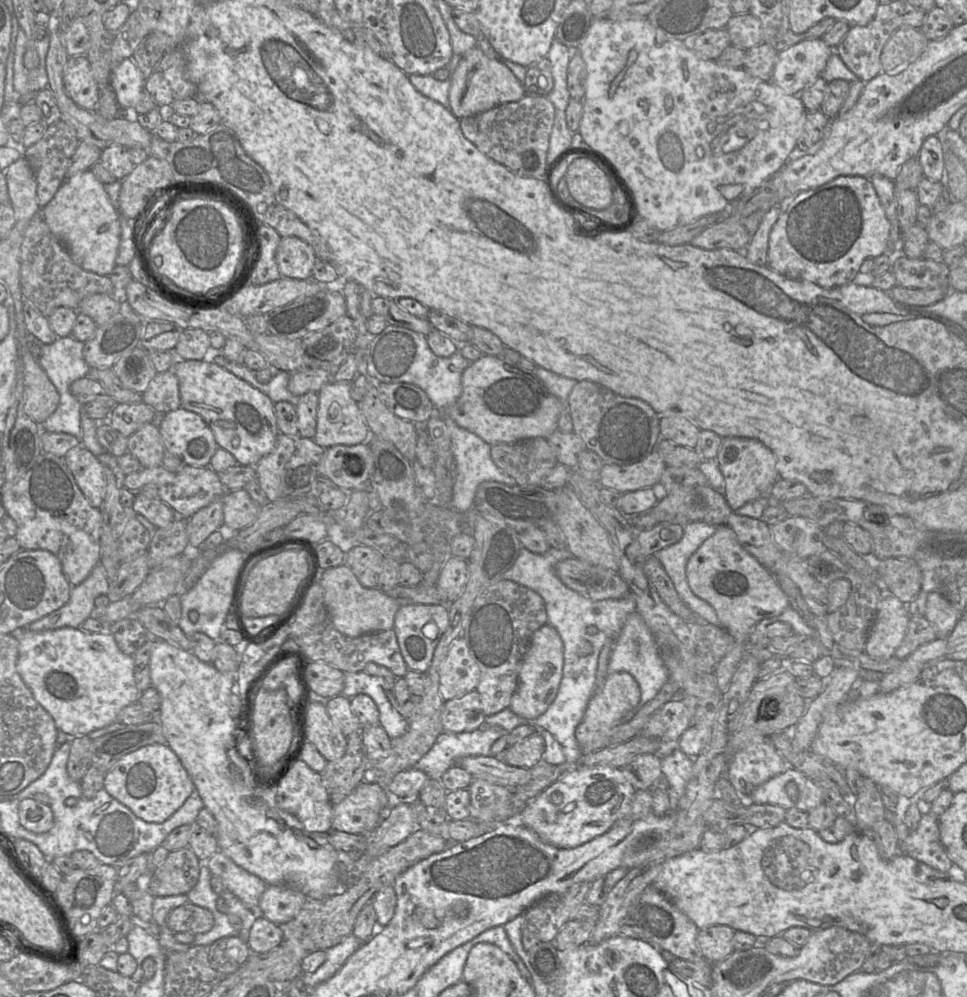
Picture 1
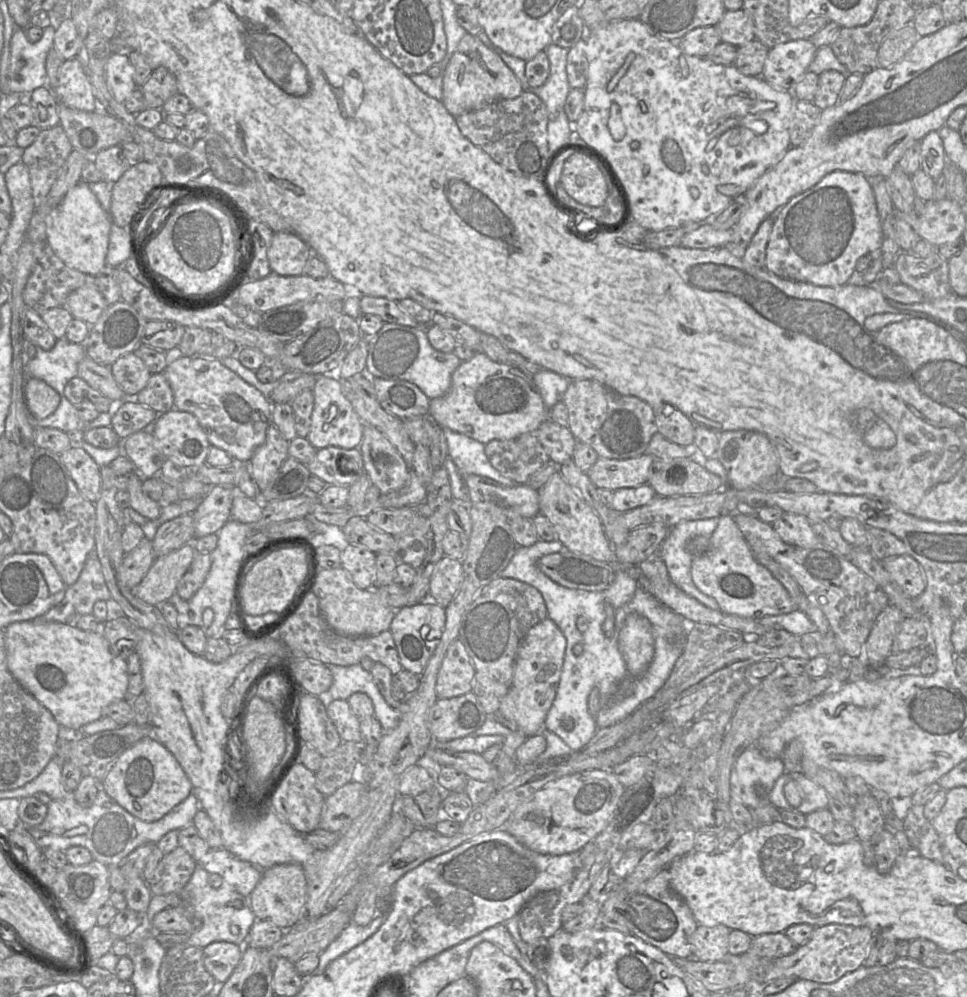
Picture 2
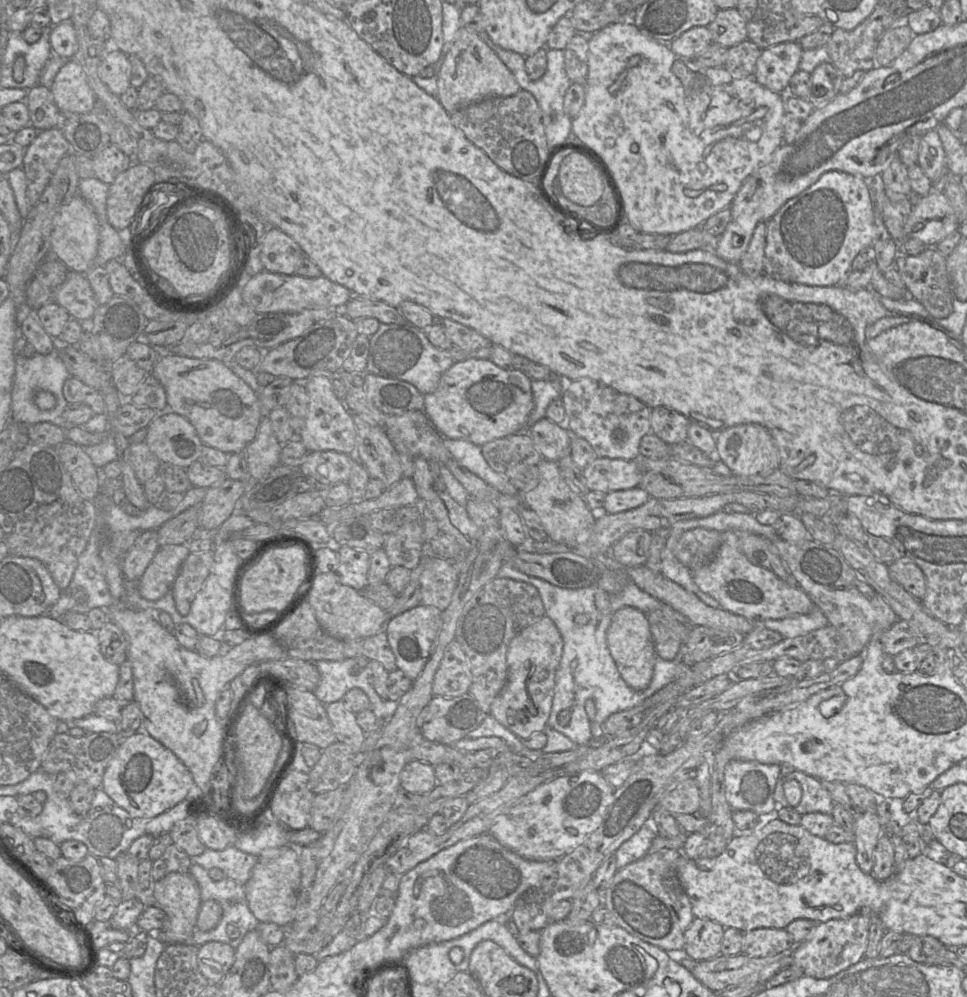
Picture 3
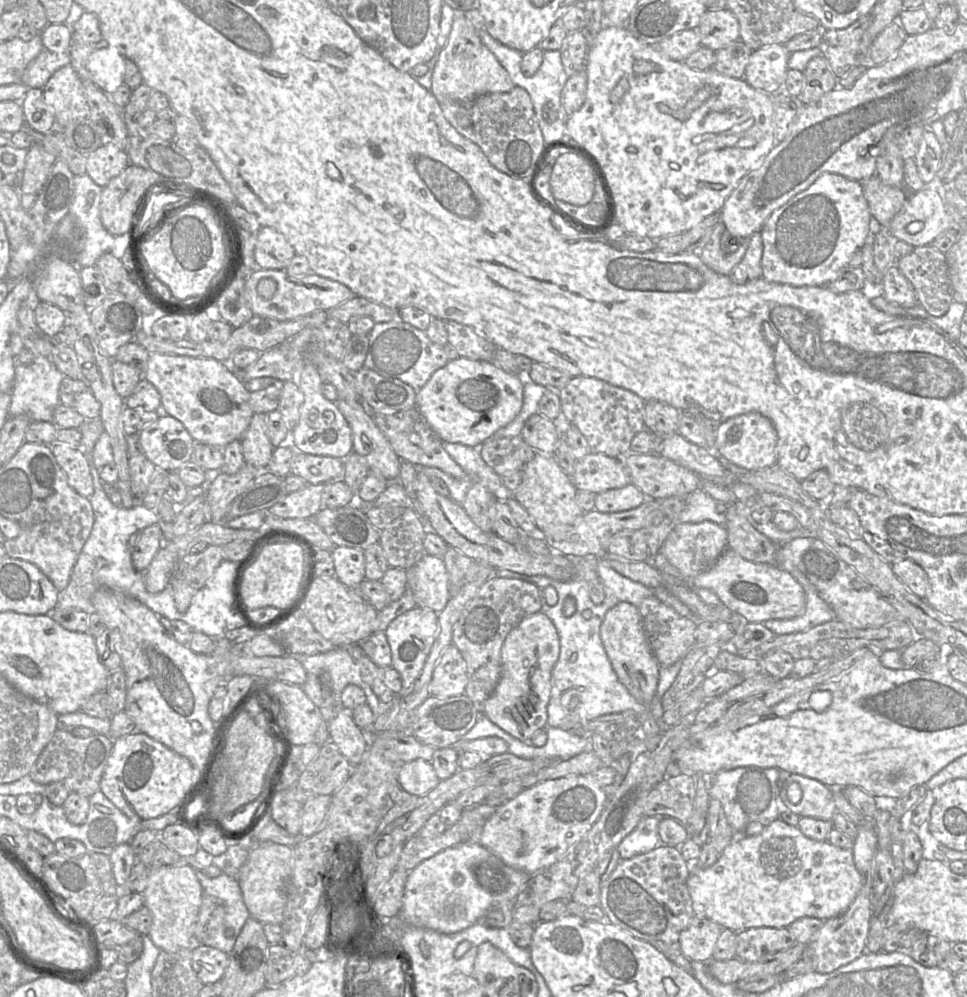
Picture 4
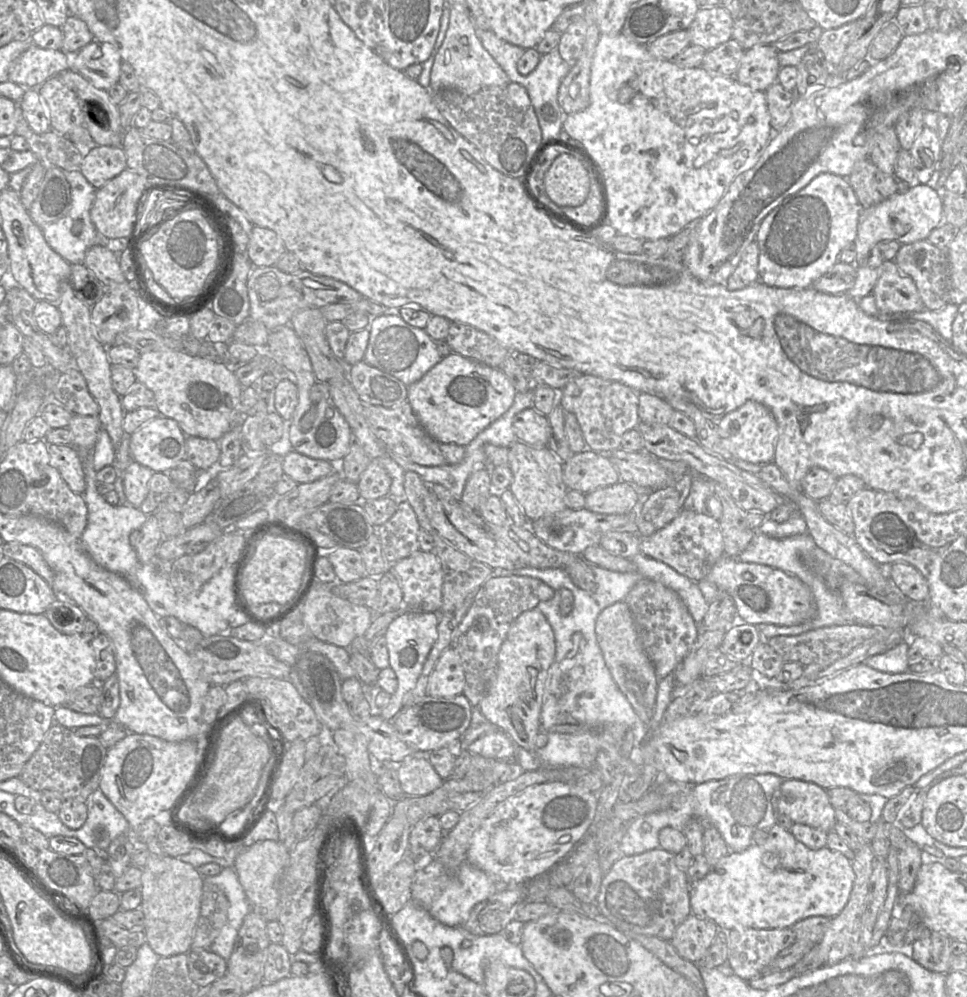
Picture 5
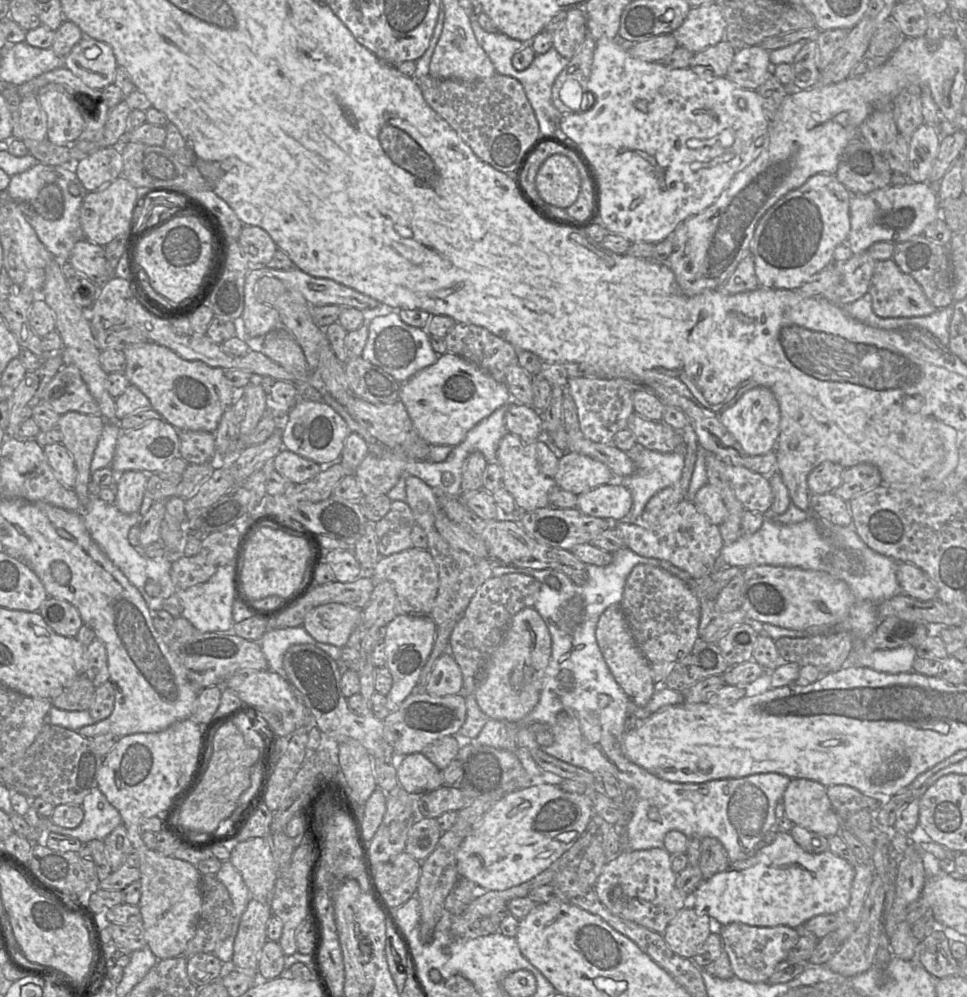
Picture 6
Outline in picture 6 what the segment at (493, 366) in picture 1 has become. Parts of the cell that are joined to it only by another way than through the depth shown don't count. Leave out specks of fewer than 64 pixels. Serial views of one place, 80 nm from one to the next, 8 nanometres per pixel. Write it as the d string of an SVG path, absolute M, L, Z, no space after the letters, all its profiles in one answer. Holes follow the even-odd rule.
M450 352L402 383L400 401L406 407L418 435L430 445L454 447L481 420L511 400L506 383L496 381L488 372Z

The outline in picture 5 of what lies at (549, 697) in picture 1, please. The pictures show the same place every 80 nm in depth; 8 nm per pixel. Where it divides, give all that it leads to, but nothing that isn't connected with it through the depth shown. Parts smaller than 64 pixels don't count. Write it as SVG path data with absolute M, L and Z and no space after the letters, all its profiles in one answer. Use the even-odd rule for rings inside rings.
M537 609L521 613L511 624L498 653L495 673L486 693L481 699L478 709L486 720L505 732L516 746L533 752L537 749L535 739L541 731L540 712L543 704L545 683L548 669L554 661L556 652L554 632L545 618Z

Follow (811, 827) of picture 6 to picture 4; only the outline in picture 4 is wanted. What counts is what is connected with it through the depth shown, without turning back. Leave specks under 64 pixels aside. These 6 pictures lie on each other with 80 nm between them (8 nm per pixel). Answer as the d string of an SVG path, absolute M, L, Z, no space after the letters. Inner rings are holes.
M786 774L784 780L781 780L779 797L787 809L801 817L812 817L823 821L832 821L836 812L836 806L833 801L832 789L818 780L808 778L799 774ZM790 783L797 783L802 791L802 798L797 804L792 804L787 797L787 786Z

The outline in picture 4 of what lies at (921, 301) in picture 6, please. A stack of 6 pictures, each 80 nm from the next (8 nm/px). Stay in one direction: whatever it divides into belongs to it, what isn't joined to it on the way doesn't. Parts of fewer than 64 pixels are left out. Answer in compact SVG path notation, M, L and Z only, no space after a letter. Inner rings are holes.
M895 263L890 265L883 274L882 295L887 301L904 308L917 304L916 294L912 285Z

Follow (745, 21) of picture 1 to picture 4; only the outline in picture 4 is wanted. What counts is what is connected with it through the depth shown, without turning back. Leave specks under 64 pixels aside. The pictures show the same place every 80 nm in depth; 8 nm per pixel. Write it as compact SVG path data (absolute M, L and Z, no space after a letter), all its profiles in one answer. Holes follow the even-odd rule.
M727 8L708 9L697 30L702 46L715 52L740 39L739 22Z

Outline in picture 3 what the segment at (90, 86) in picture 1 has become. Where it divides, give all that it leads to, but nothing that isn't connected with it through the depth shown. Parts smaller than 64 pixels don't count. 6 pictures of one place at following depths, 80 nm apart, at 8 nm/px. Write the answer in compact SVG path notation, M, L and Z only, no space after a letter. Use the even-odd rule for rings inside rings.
M74 58L68 59L59 69L50 91L61 115L91 112L96 103L86 76Z

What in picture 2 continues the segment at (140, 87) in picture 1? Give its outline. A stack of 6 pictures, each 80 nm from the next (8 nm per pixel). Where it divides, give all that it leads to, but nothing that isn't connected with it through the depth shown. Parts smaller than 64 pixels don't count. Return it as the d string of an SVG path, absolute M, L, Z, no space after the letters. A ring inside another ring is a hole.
M111 53L105 65L105 76L109 91L119 103L137 87L133 80L134 67L127 53Z

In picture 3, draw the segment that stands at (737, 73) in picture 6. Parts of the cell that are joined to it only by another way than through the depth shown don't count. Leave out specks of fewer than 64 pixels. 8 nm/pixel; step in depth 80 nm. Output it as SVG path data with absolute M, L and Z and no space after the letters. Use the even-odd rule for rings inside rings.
M783 42L763 49L754 79L770 91L787 94L791 77L799 70L803 48L799 42Z

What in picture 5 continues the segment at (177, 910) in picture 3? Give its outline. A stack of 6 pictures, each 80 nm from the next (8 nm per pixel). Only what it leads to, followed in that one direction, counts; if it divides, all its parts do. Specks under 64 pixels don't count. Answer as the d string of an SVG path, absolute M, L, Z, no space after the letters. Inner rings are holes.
M150 856L142 869L140 909L144 914L146 942L160 957L188 954L200 914L203 876L177 857Z

